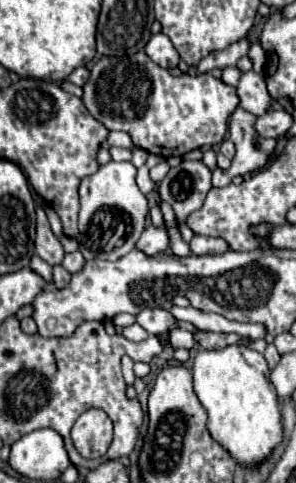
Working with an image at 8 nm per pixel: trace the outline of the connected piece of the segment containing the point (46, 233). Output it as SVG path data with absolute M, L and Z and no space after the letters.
M37 207L37 237L35 237L35 251L37 255L47 261L49 265L59 265L65 257L61 241L53 235L47 215L41 207Z

